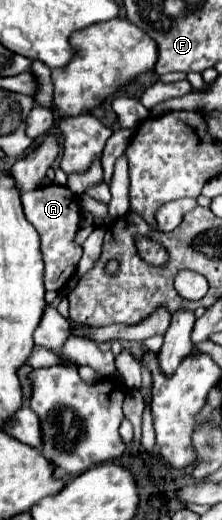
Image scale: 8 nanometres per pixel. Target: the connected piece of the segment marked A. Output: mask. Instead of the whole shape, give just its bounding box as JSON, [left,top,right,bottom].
[21,185,83,291]

